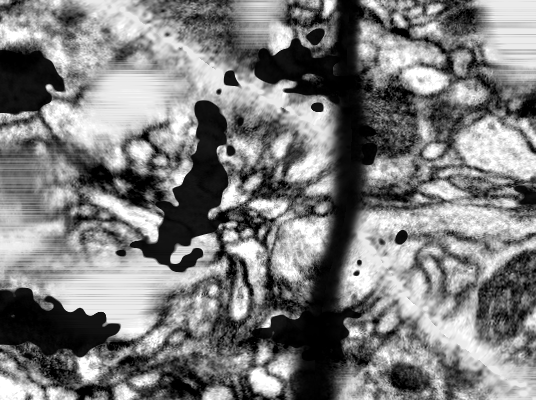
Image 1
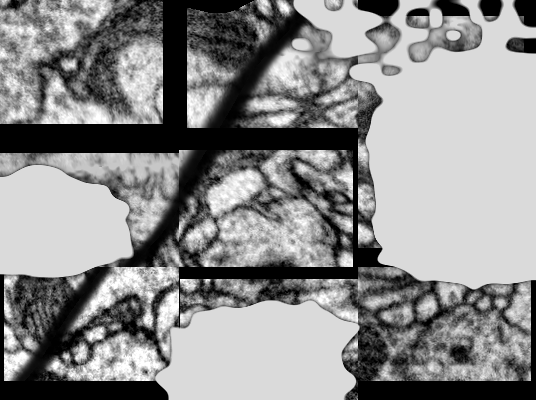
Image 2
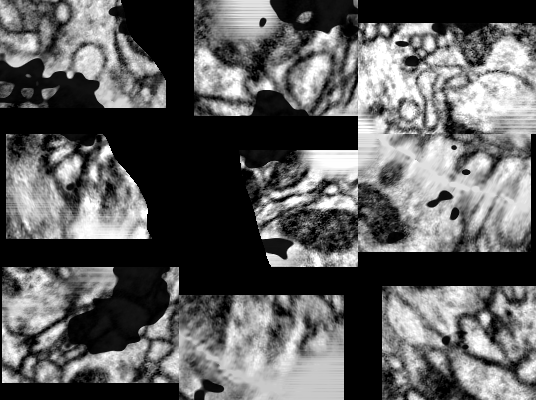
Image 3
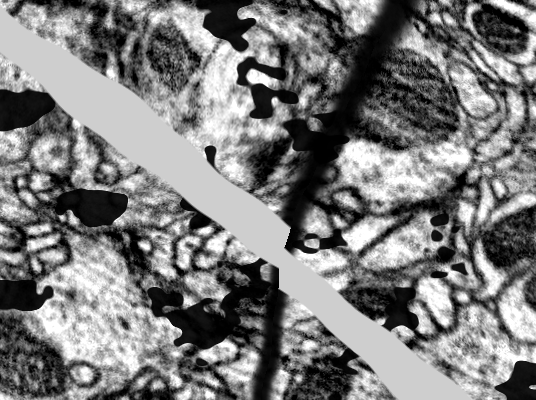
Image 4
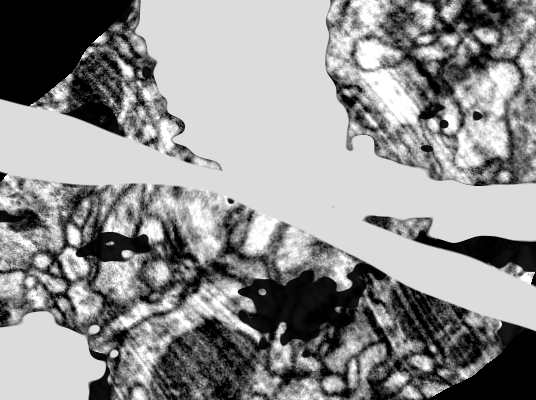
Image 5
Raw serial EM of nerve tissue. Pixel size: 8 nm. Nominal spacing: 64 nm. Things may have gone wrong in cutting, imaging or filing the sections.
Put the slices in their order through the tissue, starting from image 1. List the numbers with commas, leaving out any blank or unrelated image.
1, 5, 2, 3, 4

